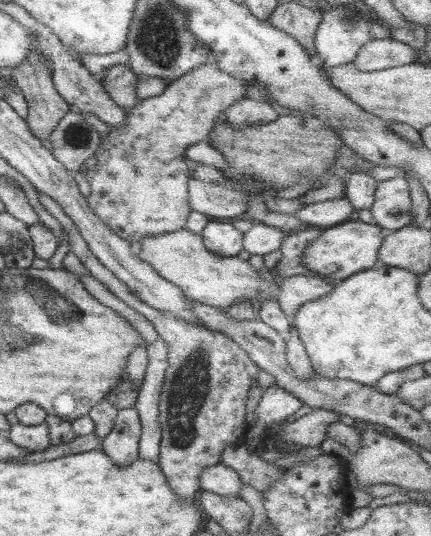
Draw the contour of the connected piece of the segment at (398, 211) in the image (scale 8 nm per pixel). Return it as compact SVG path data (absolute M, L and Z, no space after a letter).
M401 176L378 181L370 211L376 226L386 232L411 225L411 198L408 182Z

